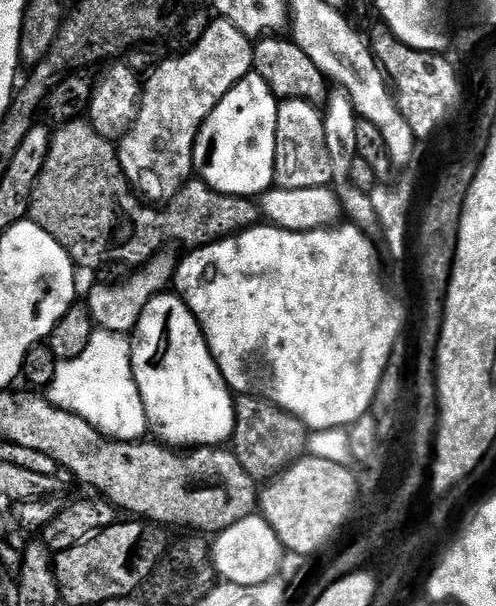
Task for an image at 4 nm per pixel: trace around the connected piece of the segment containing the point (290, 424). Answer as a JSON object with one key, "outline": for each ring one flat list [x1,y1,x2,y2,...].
{"outline":[[242,394,235,399,236,423,230,439,230,449,246,472,257,483,267,484,280,477,294,463,305,457,309,431,293,414,275,406,267,398]]}

